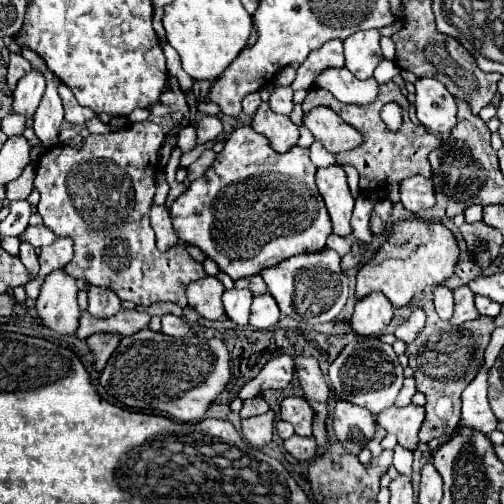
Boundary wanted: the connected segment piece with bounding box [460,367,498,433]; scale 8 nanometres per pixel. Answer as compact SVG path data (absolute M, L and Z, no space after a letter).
M480 367L474 381L462 393L462 425L480 429L482 433L492 433L498 429L498 419L492 413L486 397L488 369Z

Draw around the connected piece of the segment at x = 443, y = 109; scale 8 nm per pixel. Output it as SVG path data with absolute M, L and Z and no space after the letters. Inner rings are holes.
M436 79L416 81L416 115L430 133L450 133L456 125L456 99Z

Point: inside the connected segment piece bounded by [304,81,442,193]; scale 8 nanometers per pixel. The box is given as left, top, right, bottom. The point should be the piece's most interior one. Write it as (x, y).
(384, 157)

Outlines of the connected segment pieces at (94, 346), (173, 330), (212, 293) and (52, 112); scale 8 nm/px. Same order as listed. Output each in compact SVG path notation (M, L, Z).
M96 333L96 335L88 337L88 345L96 353L94 361L96 361L98 371L102 371L102 367L106 365L106 361L114 353L114 349L118 347L120 339L122 339L122 335L114 335L114 333Z
M166 313L162 317L162 331L168 333L170 337L184 337L190 331L190 325L182 317L176 317L172 313Z
M204 277L200 281L194 281L186 289L188 305L206 319L224 317L222 293L224 293L224 285L216 277Z
M50 71L50 77L46 77L46 91L34 113L34 133L46 149L58 145L58 131L64 121L64 109L62 109L62 99L58 95L58 85L60 81Z

